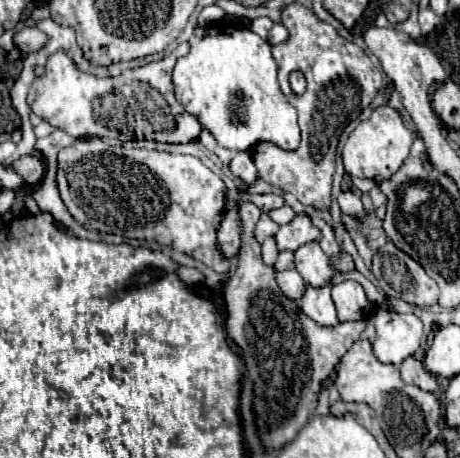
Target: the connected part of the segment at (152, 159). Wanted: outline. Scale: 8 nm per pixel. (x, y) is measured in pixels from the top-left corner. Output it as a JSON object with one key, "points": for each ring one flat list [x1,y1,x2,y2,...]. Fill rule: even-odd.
{"points":[[82,138,58,154,58,188,68,212,84,228,118,234,128,240,152,240,166,244,204,262,218,274,226,274,230,270,230,258,226,258,216,244,216,228,220,226,226,210,226,186,194,156,124,148,102,138]]}

